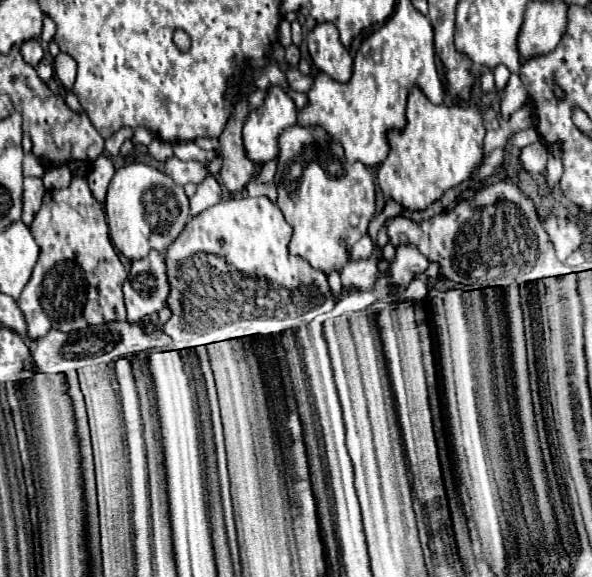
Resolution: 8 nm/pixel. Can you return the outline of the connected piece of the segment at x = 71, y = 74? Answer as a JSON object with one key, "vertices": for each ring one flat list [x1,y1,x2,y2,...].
{"vertices":[[59,53,55,57,55,65,53,67,55,67,55,75,63,83,63,87,71,89,73,83,75,83,75,71,77,71,75,59,71,59,71,55,67,55,67,53]]}

